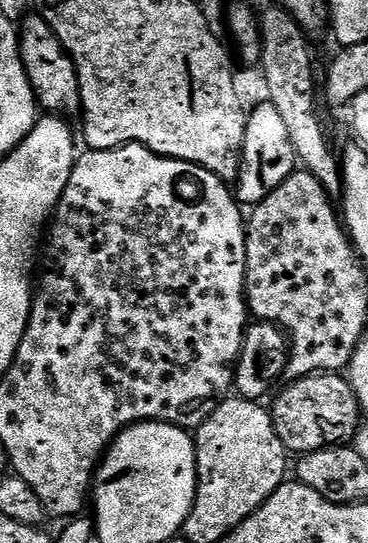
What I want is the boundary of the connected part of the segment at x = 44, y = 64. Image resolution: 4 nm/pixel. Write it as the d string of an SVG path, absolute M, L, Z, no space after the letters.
M24 17L21 22L21 53L23 56L23 67L27 73L27 79L35 90L38 105L43 106L44 111L55 116L78 115L81 110L79 100L79 74L75 70L75 62L67 49L59 42L59 37L47 23L46 17L31 18Z

